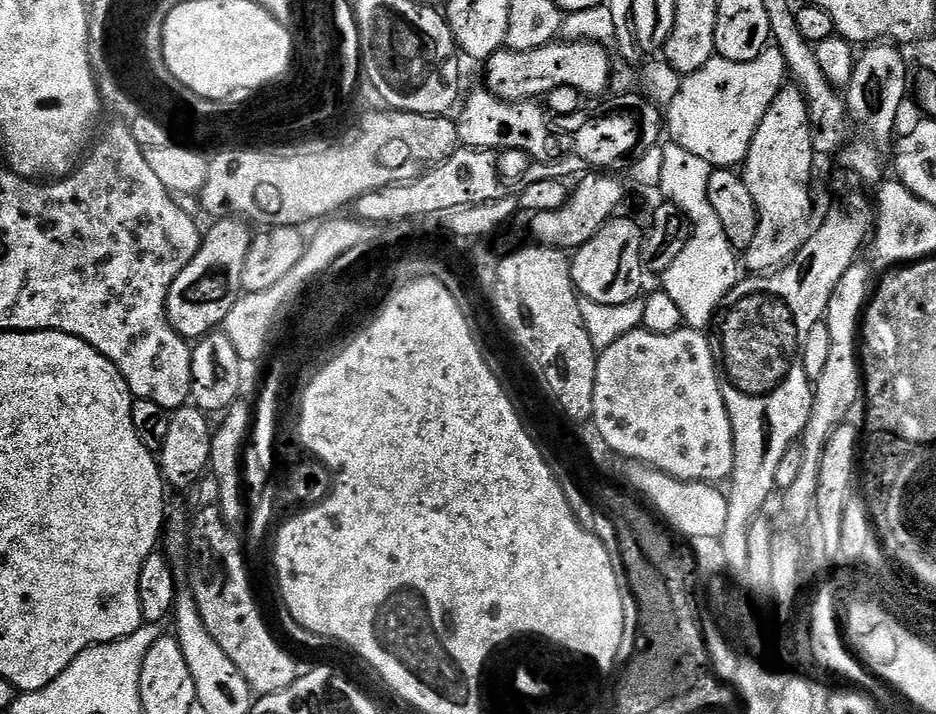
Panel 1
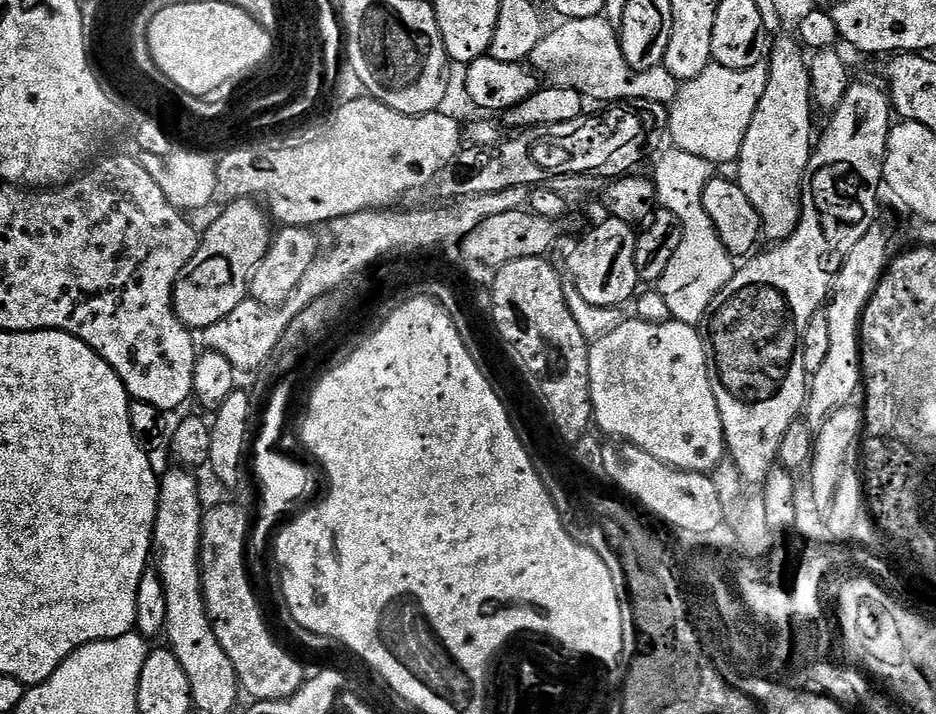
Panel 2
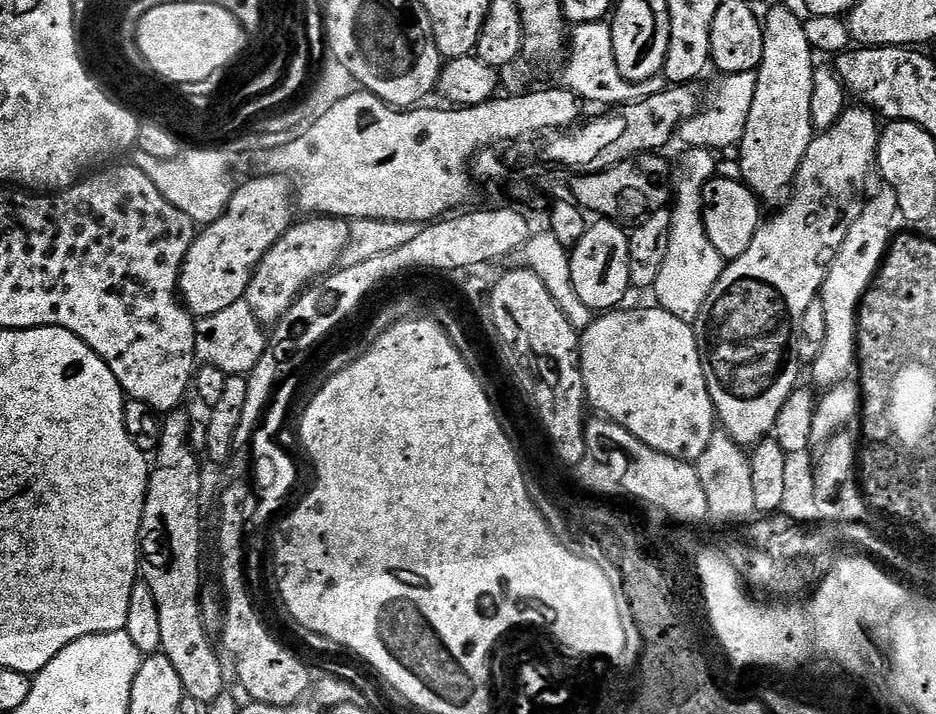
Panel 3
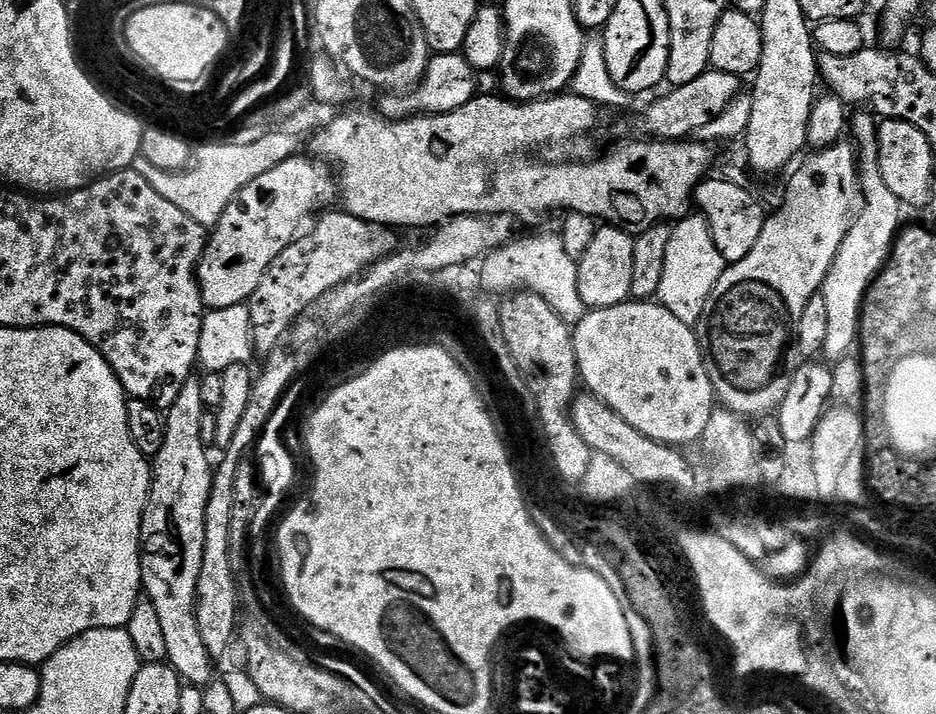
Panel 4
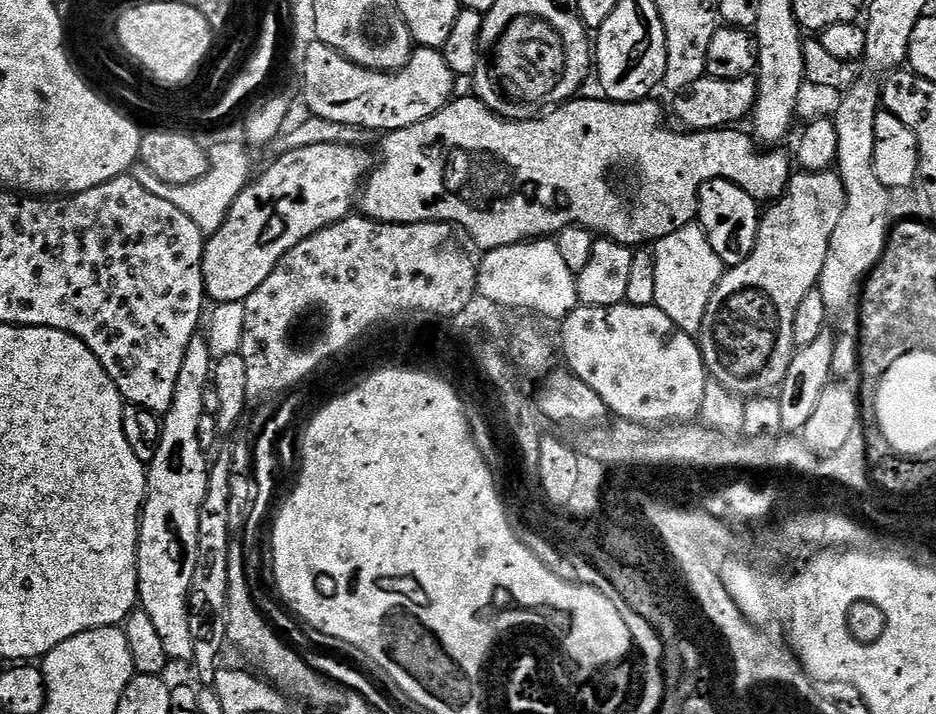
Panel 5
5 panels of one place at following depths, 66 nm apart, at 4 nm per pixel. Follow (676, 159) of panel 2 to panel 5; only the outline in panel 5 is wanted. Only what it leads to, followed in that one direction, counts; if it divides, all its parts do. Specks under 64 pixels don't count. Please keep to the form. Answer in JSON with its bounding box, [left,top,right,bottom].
[652,222,726,333]

